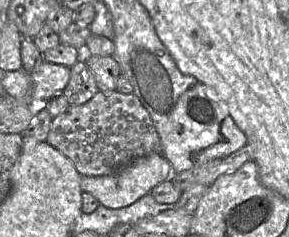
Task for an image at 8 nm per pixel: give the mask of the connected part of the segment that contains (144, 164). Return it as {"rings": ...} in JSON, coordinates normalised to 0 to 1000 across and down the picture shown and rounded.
{"rings":[[[554,646],[481,667],[391,734],[363,743],[280,743],[287,810],[318,819],[346,861],[381,882],[450,869],[498,823],[522,814],[554,772],[578,764],[599,713],[588,684]]]}

